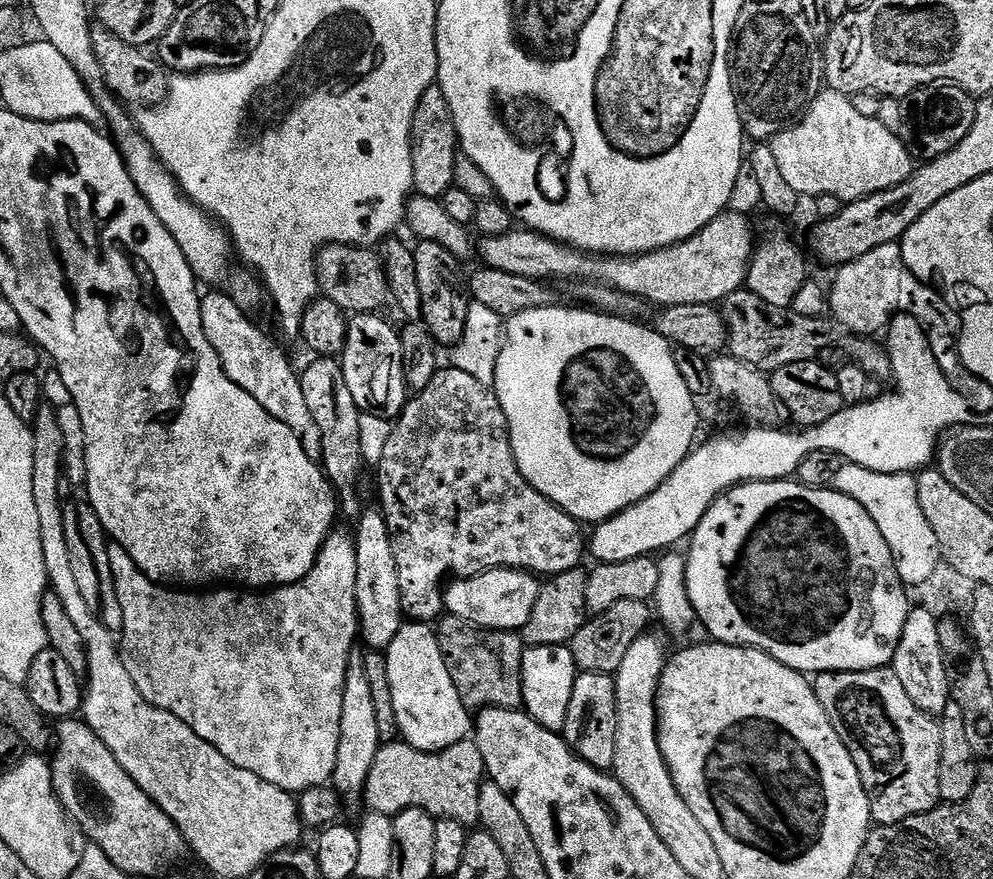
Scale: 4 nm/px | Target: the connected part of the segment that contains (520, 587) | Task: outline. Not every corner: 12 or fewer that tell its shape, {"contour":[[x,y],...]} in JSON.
{"contour":[[492,568],[442,592],[478,628],[524,629],[542,587],[533,573]]}

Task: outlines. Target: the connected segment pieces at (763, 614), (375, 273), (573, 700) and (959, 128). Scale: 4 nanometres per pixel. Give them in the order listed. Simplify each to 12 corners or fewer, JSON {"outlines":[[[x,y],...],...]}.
{"outlines":[[[737,484],[690,537],[713,641],[889,667],[909,589],[832,488]],[[326,244],[316,254],[323,299],[349,314],[389,303],[379,251]],[[580,672],[563,737],[608,770],[618,750],[616,678]],[[960,84],[915,88],[906,132],[924,158],[944,156],[974,126],[977,97]]]}

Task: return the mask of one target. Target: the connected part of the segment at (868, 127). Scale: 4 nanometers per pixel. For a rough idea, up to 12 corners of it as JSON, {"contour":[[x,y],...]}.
{"contour":[[841,92],[770,141],[802,198],[909,180],[913,153]]}

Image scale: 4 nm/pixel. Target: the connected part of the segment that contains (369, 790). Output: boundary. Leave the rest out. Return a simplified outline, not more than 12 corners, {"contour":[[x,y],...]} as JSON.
{"contour":[[475,739],[441,752],[384,742],[364,804],[476,826]]}

